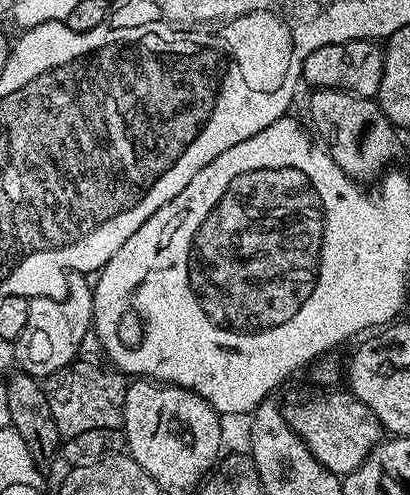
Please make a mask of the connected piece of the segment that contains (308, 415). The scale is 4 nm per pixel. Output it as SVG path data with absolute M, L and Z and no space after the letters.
M337 389L325 390L323 394L286 405L284 416L313 456L335 475L344 476L360 468L368 454L382 441L385 430L363 402L348 391Z

